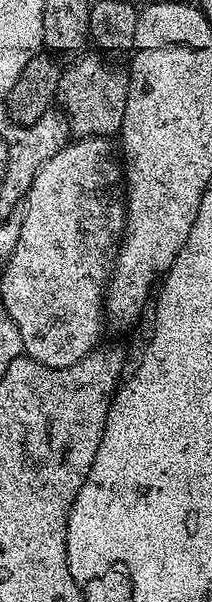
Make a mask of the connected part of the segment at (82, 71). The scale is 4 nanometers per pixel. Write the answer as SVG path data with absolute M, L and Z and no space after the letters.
M97 53L85 54L75 57L71 61L75 62L61 71L61 87L57 93L57 101L62 101L61 109L72 119L72 130L75 135L117 135L122 129L124 108L128 104L130 75L125 69L117 70L116 67L109 66L106 63L109 61Z

